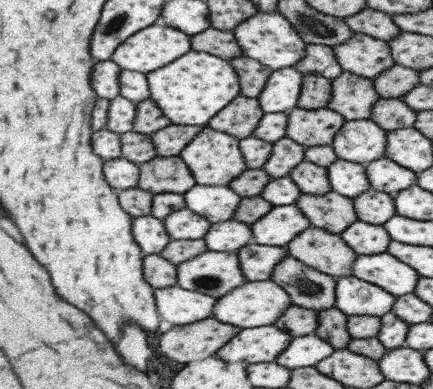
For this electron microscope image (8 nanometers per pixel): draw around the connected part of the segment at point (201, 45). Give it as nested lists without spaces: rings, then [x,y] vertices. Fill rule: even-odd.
[[[213,27],[201,30],[190,35],[191,51],[213,54],[222,60],[243,56],[232,31],[220,30]]]

